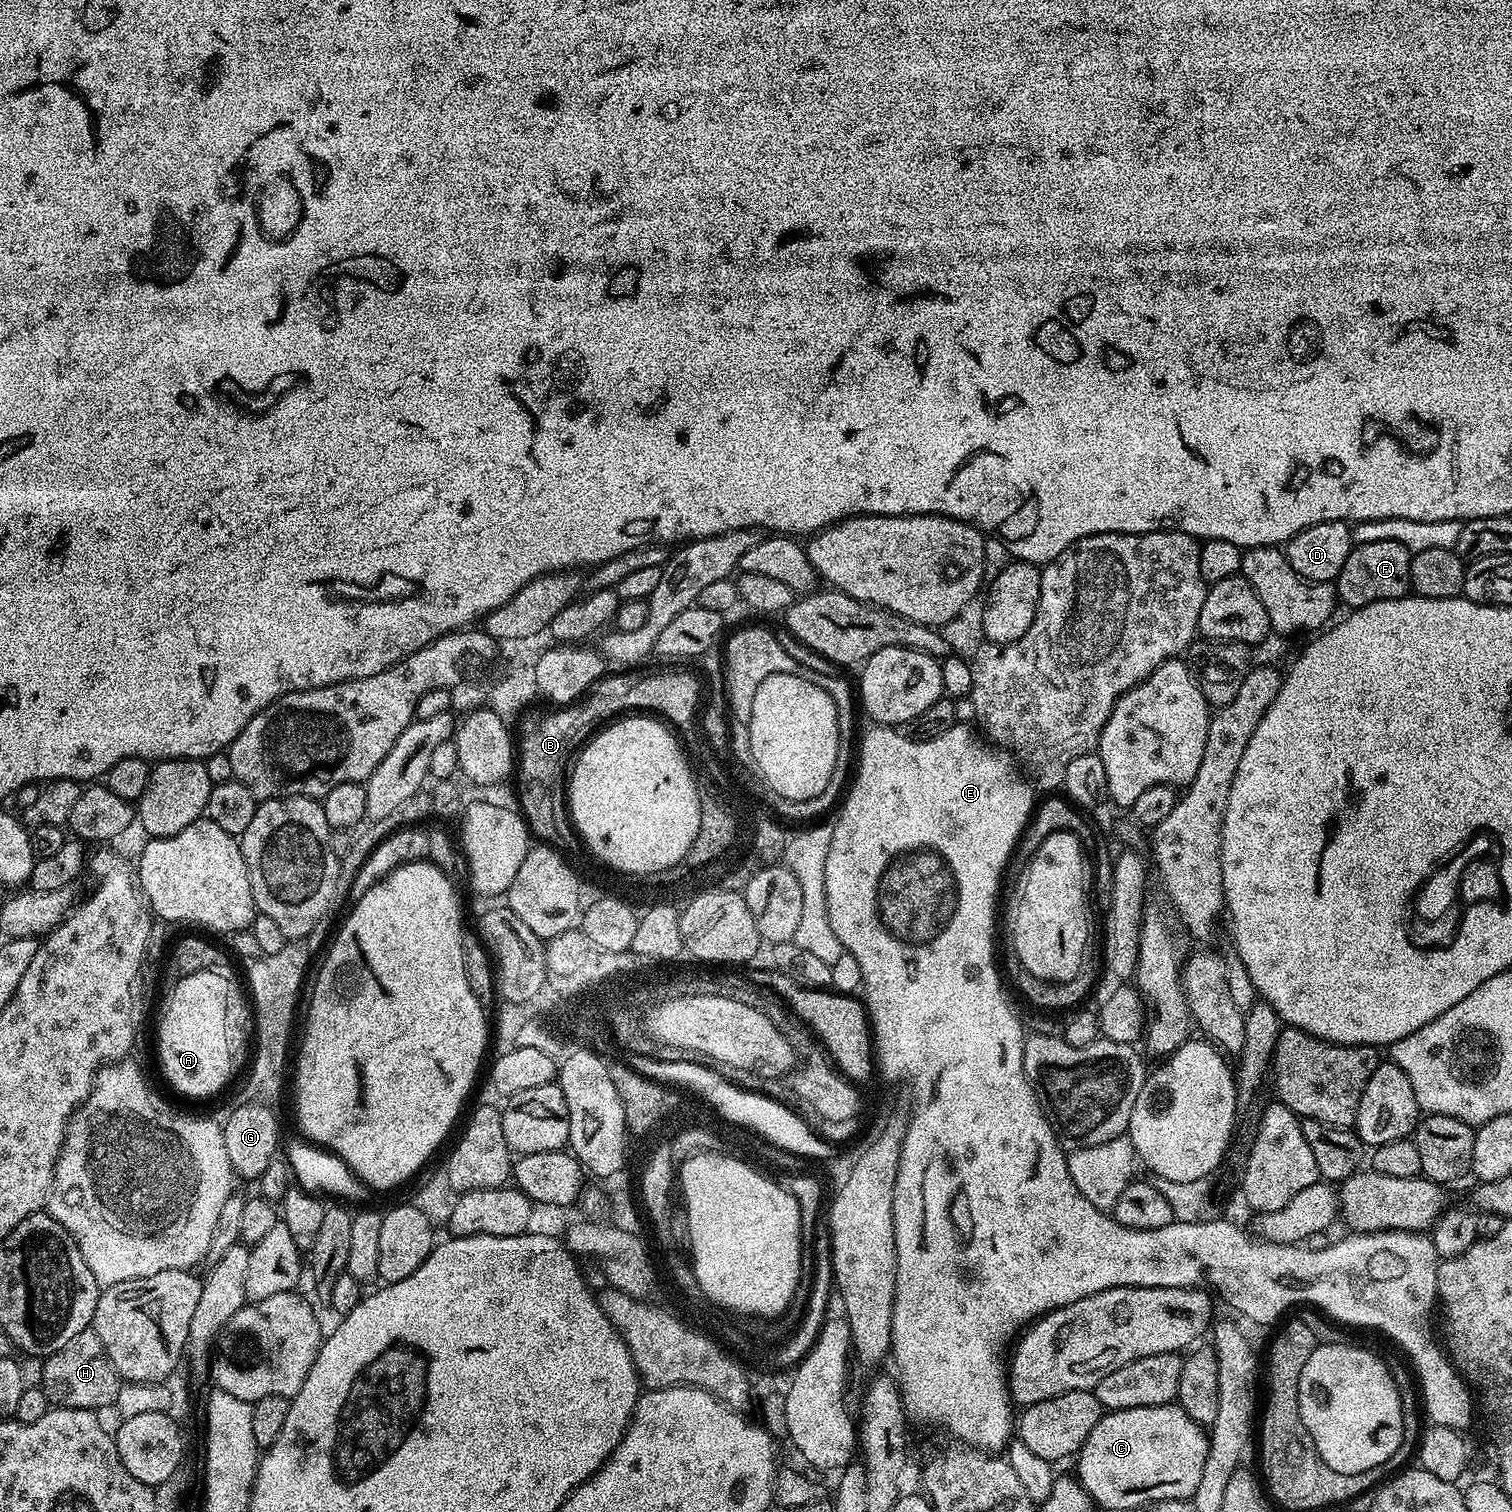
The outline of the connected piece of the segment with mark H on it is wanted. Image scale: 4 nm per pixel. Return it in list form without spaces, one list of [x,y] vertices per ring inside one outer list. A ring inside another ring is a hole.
[[[90,1326],[82,1330],[82,1334],[74,1334],[62,1350],[54,1350],[49,1356],[43,1357],[44,1381],[43,1387],[53,1397],[56,1396],[61,1405],[69,1408],[100,1408],[111,1409],[118,1398],[122,1378],[110,1362],[106,1350],[102,1346],[102,1338]]]

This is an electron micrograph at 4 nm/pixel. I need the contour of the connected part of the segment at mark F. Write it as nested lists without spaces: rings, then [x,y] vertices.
[[[1366,542],[1357,543],[1352,553],[1346,558],[1346,566],[1337,574],[1334,581],[1336,594],[1345,609],[1370,606],[1370,602],[1397,600],[1409,595],[1412,587],[1411,562],[1413,553],[1398,542]]]

